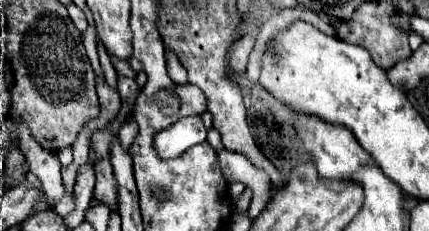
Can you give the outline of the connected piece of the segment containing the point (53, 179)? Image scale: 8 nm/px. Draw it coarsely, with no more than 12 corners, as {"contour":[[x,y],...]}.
{"contour":[[24,126],[20,144],[32,174],[44,186],[48,206],[64,198],[62,165],[56,154],[40,150]]}

